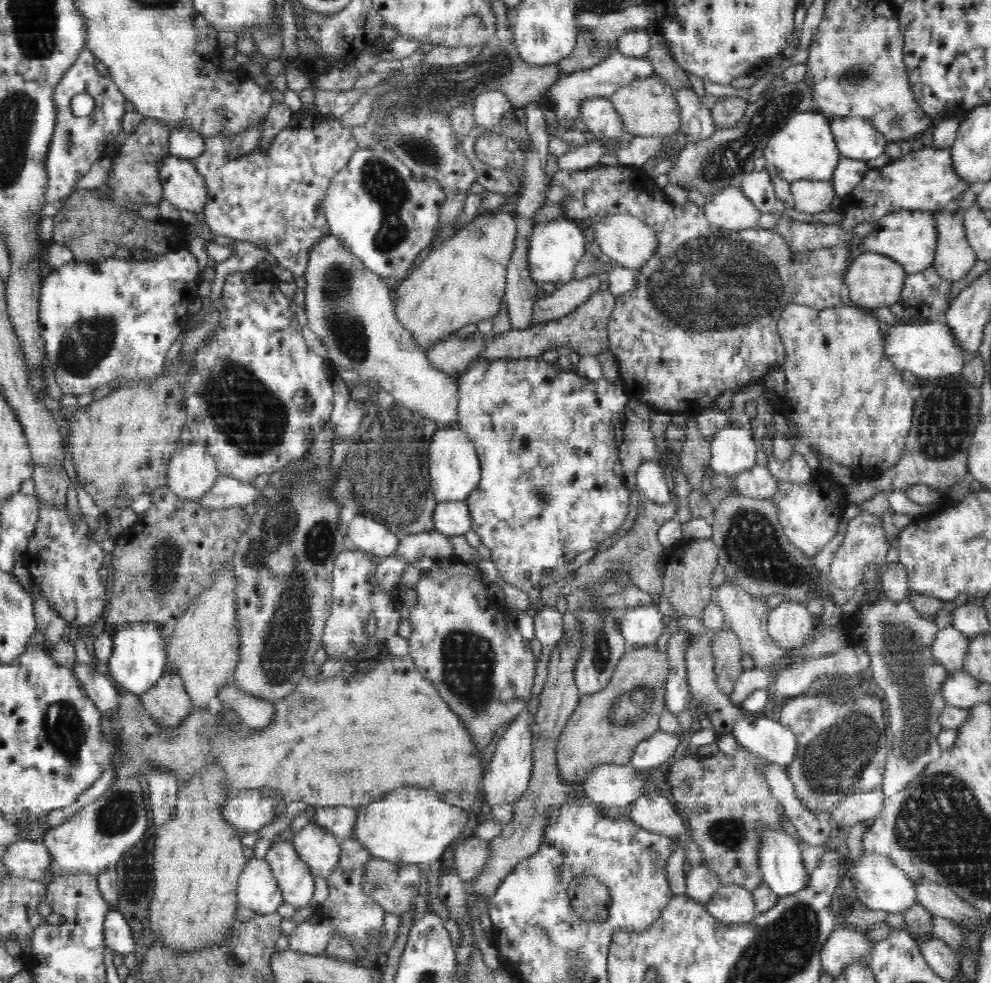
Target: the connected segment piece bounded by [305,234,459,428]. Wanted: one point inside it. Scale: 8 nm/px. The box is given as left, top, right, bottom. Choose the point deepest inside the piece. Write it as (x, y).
(348, 307)

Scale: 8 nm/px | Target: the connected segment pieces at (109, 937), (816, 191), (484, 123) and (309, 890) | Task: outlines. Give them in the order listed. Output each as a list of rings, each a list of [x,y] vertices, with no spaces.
[[[112,908],[103,924],[105,948],[110,948],[116,954],[130,954],[134,952],[134,939],[130,933],[130,926],[121,912]]]
[[[800,179],[791,182],[794,207],[806,214],[820,214],[827,210],[836,196],[832,181]]]
[[[482,91],[473,100],[474,128],[479,128],[481,132],[494,130],[510,107],[510,101],[504,91]]]
[[[292,840],[274,843],[264,859],[278,881],[283,902],[294,907],[308,906],[314,894],[315,876],[296,853]]]

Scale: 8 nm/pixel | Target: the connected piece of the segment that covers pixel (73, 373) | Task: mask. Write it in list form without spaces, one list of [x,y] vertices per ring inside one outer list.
[[[185,248],[150,257],[148,262],[138,262],[136,258],[108,258],[98,264],[73,260],[48,272],[40,290],[38,323],[42,339],[46,341],[50,368],[63,394],[78,396],[92,393],[114,380],[158,376],[164,368],[166,352],[191,320],[188,306],[199,297],[199,276],[198,262]]]

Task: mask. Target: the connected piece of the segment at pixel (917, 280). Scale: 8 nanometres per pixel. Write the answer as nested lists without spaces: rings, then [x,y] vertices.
[[[933,267],[908,274],[900,301],[892,304],[890,311],[906,322],[915,316],[928,318],[926,322],[936,321],[952,304],[948,302],[950,287],[951,283],[944,281]]]

